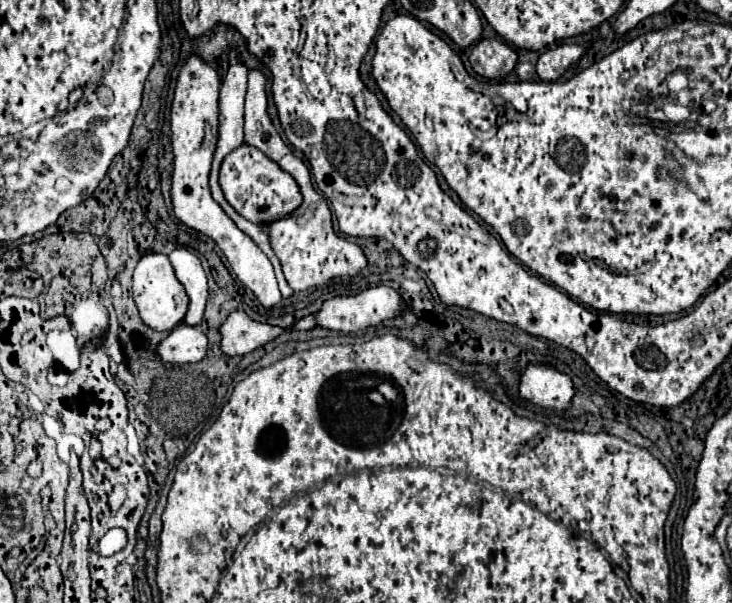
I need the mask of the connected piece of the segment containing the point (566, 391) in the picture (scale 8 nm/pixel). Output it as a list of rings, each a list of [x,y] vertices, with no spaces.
[[[527,363],[525,369],[519,371],[519,397],[529,401],[529,403],[539,405],[541,409],[567,411],[571,407],[571,399],[575,397],[575,387],[573,387],[573,381],[567,373],[561,373],[549,365]]]

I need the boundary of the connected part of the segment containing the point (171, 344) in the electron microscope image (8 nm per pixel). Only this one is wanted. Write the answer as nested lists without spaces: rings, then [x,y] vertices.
[[[179,327],[169,331],[165,341],[157,345],[157,357],[167,363],[183,365],[201,361],[207,353],[207,337],[195,327]]]

